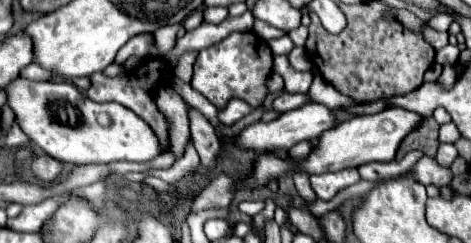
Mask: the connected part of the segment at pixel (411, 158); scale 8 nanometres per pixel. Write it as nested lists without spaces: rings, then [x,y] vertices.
[[[413,150],[406,154],[402,160],[395,159],[387,163],[372,162],[364,164],[358,168],[358,172],[362,179],[368,181],[390,178],[408,171],[422,156],[422,152]]]

